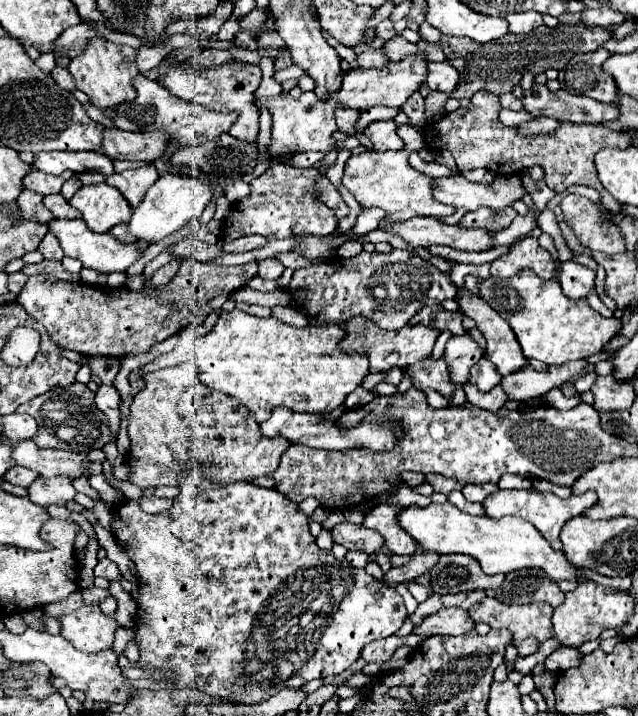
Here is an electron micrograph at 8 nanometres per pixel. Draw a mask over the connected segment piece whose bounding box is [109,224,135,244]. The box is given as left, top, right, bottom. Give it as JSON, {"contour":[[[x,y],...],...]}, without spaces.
{"contour":[[[117,224],[117,226],[113,226],[111,230],[109,230],[119,242],[125,242],[125,244],[129,244],[129,242],[135,242],[135,238],[129,234],[129,230],[127,230],[127,224]]]}

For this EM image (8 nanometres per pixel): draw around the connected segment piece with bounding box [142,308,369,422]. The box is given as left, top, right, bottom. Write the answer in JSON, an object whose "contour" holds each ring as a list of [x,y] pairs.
{"contour":[[[239,308],[225,312],[219,316],[217,324],[213,330],[205,336],[199,336],[196,328],[189,325],[182,328],[178,333],[178,348],[174,352],[169,352],[159,356],[150,364],[142,367],[145,373],[155,370],[155,368],[165,368],[174,364],[183,364],[185,362],[185,349],[192,345],[195,363],[199,366],[199,380],[211,390],[219,390],[227,396],[237,398],[251,416],[257,422],[263,422],[271,416],[271,410],[275,406],[285,406],[293,412],[305,412],[305,414],[325,414],[335,410],[345,402],[345,396],[353,392],[363,376],[367,374],[369,362],[365,356],[359,354],[349,354],[339,350],[339,340],[345,336],[345,330],[337,324],[329,326],[305,326],[305,328],[295,328],[289,326],[277,318],[257,318],[251,316]]]}

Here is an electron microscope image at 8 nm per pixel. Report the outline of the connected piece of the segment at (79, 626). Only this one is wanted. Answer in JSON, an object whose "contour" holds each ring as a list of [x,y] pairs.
{"contour":[[[85,604],[71,614],[63,614],[59,622],[61,636],[71,640],[75,648],[91,654],[111,650],[119,628],[117,620],[103,614],[99,604]]]}

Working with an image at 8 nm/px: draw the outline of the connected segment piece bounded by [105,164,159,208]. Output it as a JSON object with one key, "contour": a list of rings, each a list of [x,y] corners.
{"contour":[[[145,164],[145,166],[139,166],[139,168],[129,168],[121,174],[109,174],[105,176],[105,182],[119,188],[121,194],[129,200],[129,204],[135,208],[143,196],[147,194],[147,190],[153,186],[153,182],[159,178],[155,166],[151,164]]]}

